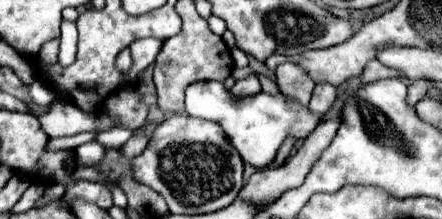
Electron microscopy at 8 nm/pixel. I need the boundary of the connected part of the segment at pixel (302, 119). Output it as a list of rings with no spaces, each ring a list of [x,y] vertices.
[[[207,80],[195,82],[187,88],[185,108],[189,116],[199,116],[217,122],[223,128],[229,142],[239,150],[243,162],[255,168],[267,168],[287,138],[305,140],[323,120],[323,116],[315,116],[315,112],[309,112],[307,106],[301,106],[295,100],[285,98],[281,92],[277,96],[259,92],[241,98],[233,96],[221,82],[207,82]]]

